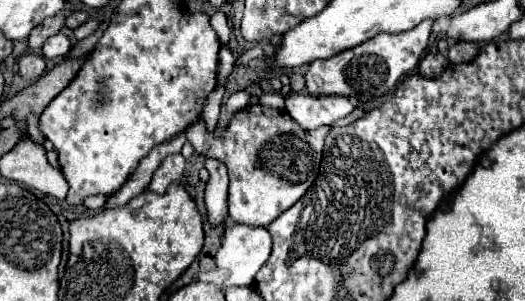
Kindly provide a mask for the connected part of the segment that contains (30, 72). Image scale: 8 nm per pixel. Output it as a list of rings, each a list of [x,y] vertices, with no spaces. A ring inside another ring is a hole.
[[[30,52],[30,54],[26,54],[26,56],[20,58],[18,66],[20,66],[20,76],[24,80],[28,80],[28,82],[34,82],[34,80],[38,80],[44,74],[46,60],[40,54]]]

